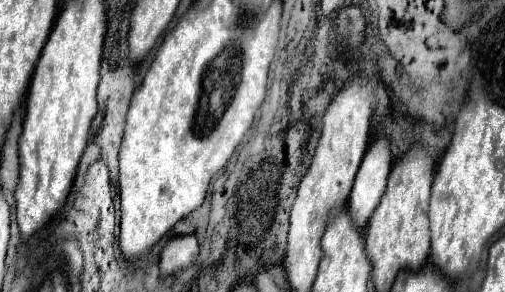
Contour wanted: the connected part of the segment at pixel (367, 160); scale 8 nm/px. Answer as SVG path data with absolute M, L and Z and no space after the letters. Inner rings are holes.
M377 138L375 142L371 142L371 146L363 156L363 162L359 166L359 172L355 176L355 184L347 202L349 214L359 228L367 224L375 206L379 204L387 184L389 170L391 170L389 140Z

